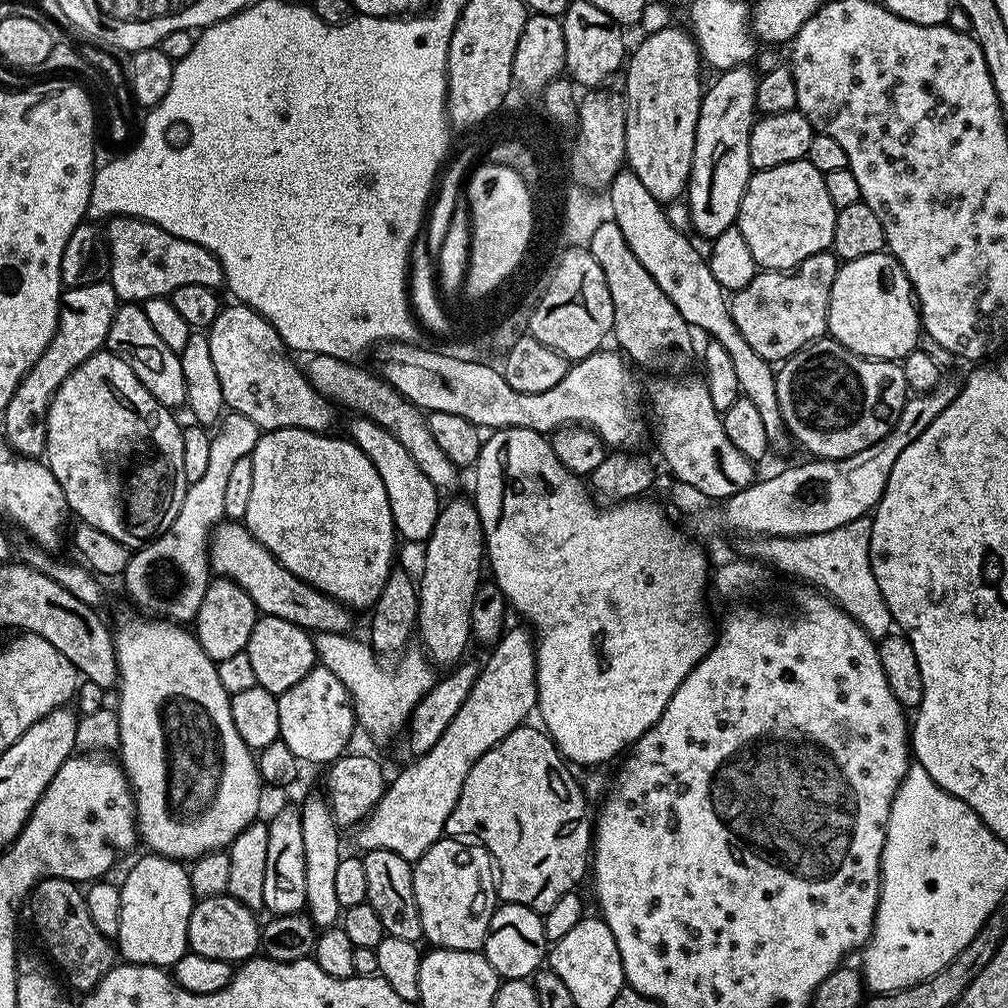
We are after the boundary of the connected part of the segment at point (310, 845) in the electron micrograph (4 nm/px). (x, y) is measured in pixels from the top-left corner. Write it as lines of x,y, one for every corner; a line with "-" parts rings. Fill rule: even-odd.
323,795
312,796
299,805
302,818
302,847
306,850
306,914
317,929
333,927
342,915
336,897
336,871
342,855
341,829
337,828
327,799

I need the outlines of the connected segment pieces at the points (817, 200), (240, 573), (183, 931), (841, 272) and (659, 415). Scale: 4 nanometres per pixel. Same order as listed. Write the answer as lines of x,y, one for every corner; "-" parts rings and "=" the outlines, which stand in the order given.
805,158
786,162
782,166
774,166
770,170
753,171
751,178
748,179
746,194
742,198
738,226
742,230
742,238
746,238
746,243
750,246
750,254
754,254
756,263
761,269
787,270
798,267
803,260
814,254
831,249
837,211
834,202
830,202
824,173
818,171
=
221,522
212,529
206,544
208,567
217,577
233,580
254,602
257,613
274,618
282,618
285,622
294,622
294,626
304,628
309,634
325,632
342,636
351,633
352,616
347,604
330,598
319,592
302,578
290,574
286,566
282,566
252,537
252,533
240,522
=
144,854
120,884
122,926
114,938
119,955
130,964
153,964
167,969
189,951
187,924
194,905
188,868
168,856
=
885,250
841,263
830,290
827,335
846,350
875,360
903,361
922,340
922,317
900,261
=
672,374
661,376
664,377
646,388
646,400
652,403
653,418
660,420
656,440
669,470
676,475
675,479
681,484
694,486
694,490
702,490
717,502
727,500
742,488
749,488
754,482
753,461
737,450
730,438
726,438
724,421
710,402
708,385
700,378
680,380
684,378

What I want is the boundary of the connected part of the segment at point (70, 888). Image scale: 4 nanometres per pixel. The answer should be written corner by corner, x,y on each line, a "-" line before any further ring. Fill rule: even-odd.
45,876
32,889
30,905
36,932
44,943
43,951
57,969
60,967
64,971
63,979
66,984
68,979
69,989
77,988
80,994
87,994
98,986
100,979
117,963
118,952
113,941
104,936
98,926
94,926
85,893
76,888
79,887
73,881

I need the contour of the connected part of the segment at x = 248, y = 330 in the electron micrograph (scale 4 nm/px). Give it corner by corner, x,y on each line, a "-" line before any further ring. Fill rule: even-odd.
232,302
229,308
228,305
221,307
218,318
214,318
206,335
222,398
231,411
250,418
250,422
264,432
283,428
301,428
325,434
333,431
332,423
336,420
337,411
333,401
314,390
301,365
299,368
291,360
293,357
284,345
284,339
265,316
245,304

